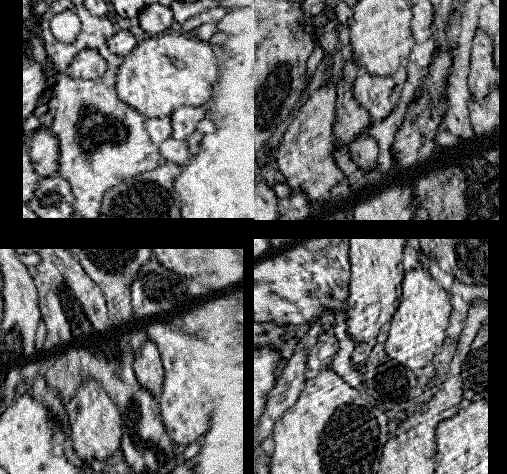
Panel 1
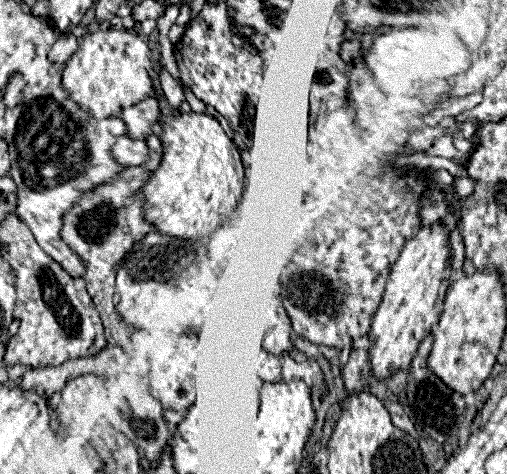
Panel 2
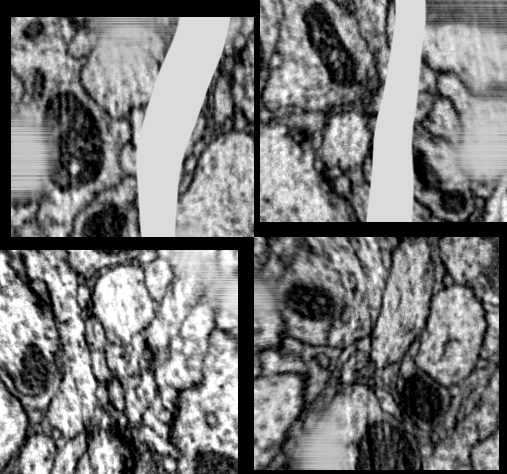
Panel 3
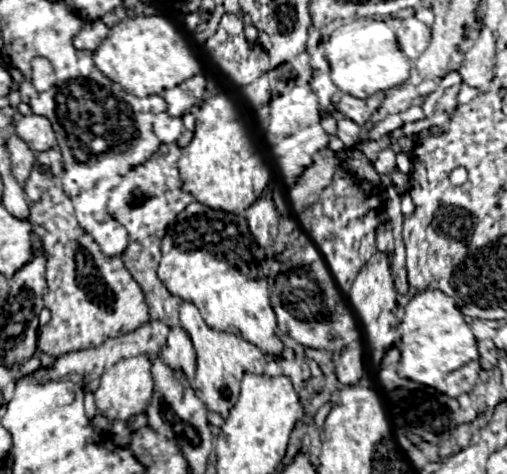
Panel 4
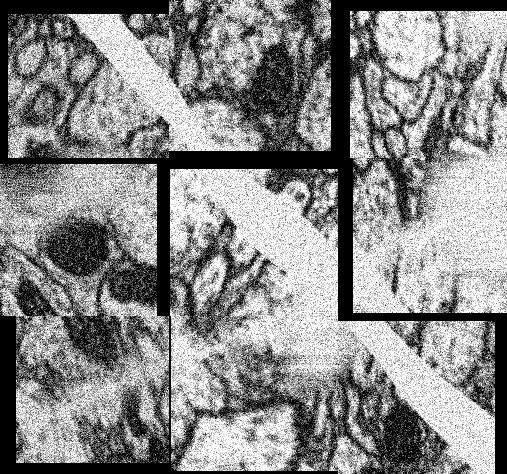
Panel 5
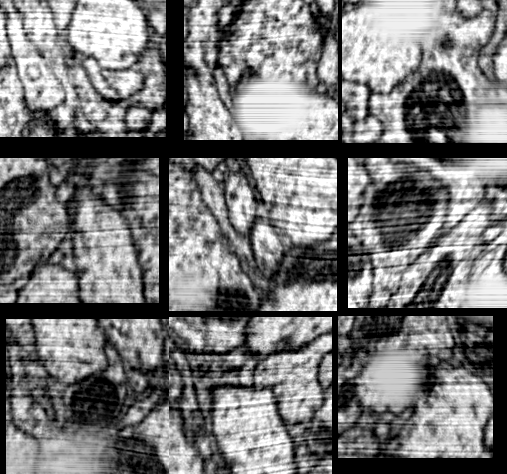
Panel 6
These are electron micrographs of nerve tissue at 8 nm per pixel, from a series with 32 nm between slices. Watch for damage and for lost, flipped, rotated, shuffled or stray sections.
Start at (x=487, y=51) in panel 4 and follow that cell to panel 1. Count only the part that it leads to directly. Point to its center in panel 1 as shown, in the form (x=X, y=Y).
(x=484, y=77)

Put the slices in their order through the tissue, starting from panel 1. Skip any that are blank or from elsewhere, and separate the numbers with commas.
1, 5, 6, 3, 2, 4

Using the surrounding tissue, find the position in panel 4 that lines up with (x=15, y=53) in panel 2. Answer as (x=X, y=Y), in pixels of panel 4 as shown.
(x=37, y=40)

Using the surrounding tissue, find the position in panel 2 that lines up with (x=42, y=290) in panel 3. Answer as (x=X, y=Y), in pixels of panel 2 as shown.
(x=255, y=35)

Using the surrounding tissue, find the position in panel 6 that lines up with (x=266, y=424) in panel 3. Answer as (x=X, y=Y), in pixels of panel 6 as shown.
(x=241, y=439)

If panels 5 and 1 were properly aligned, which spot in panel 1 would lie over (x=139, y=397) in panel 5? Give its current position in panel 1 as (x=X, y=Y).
(x=139, y=413)

